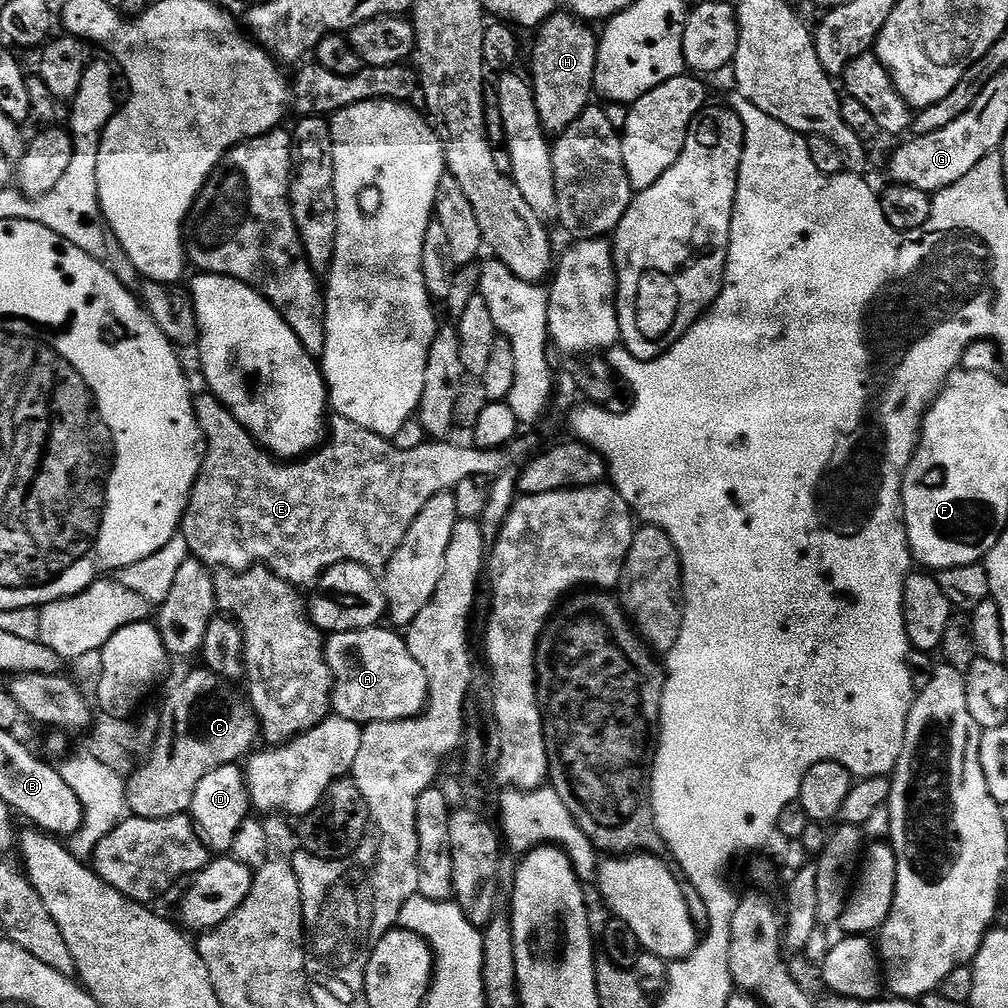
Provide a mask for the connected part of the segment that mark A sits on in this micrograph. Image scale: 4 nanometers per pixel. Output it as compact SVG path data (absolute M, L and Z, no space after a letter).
M384 627L334 632L324 646L324 657L332 671L332 712L361 726L410 720L428 704L426 670L410 654L407 639L399 631Z

